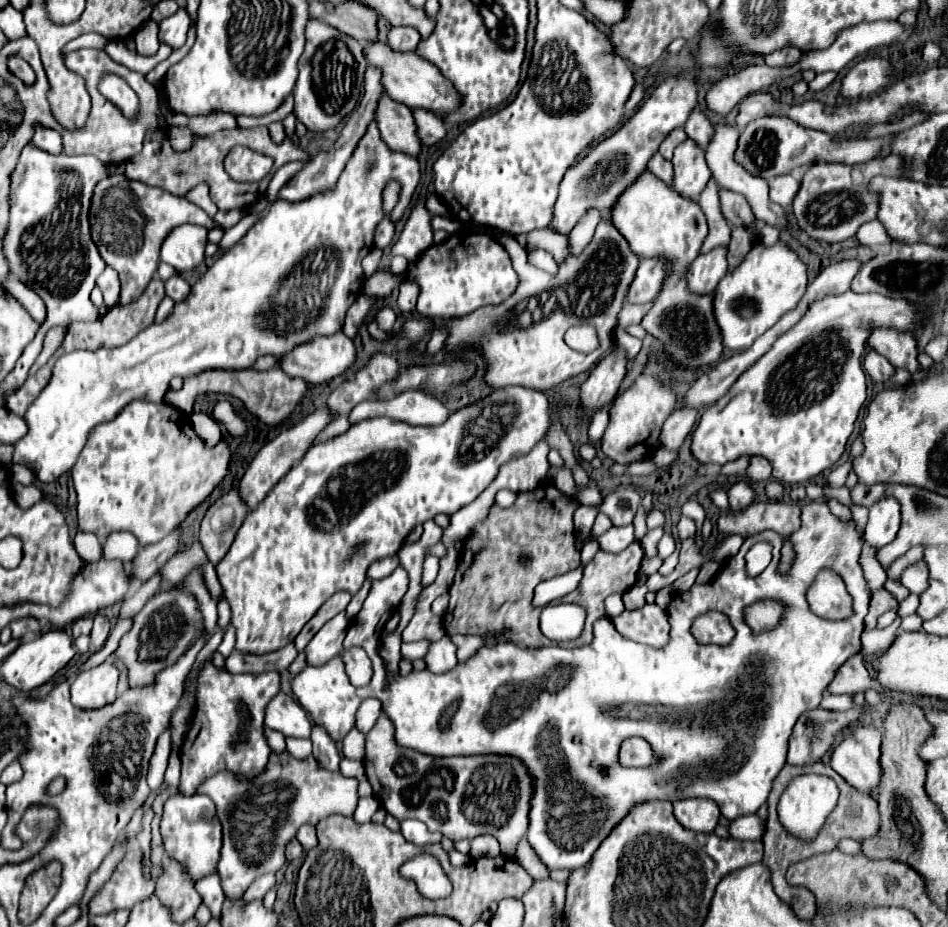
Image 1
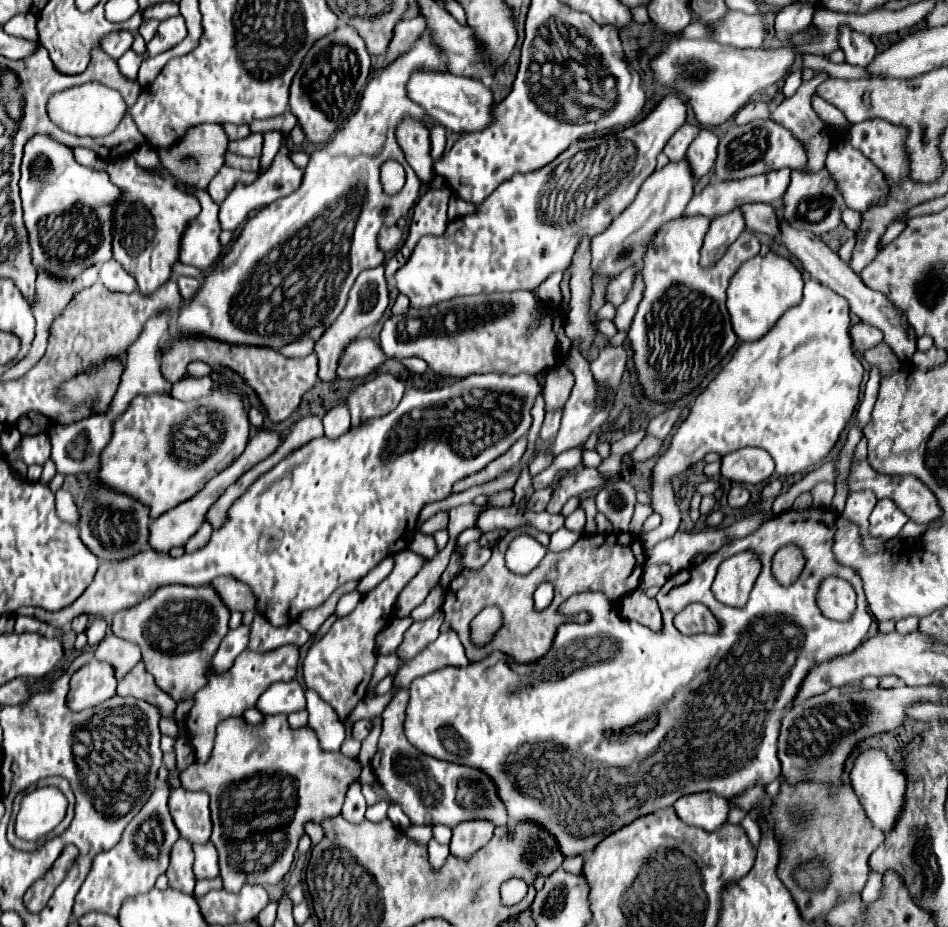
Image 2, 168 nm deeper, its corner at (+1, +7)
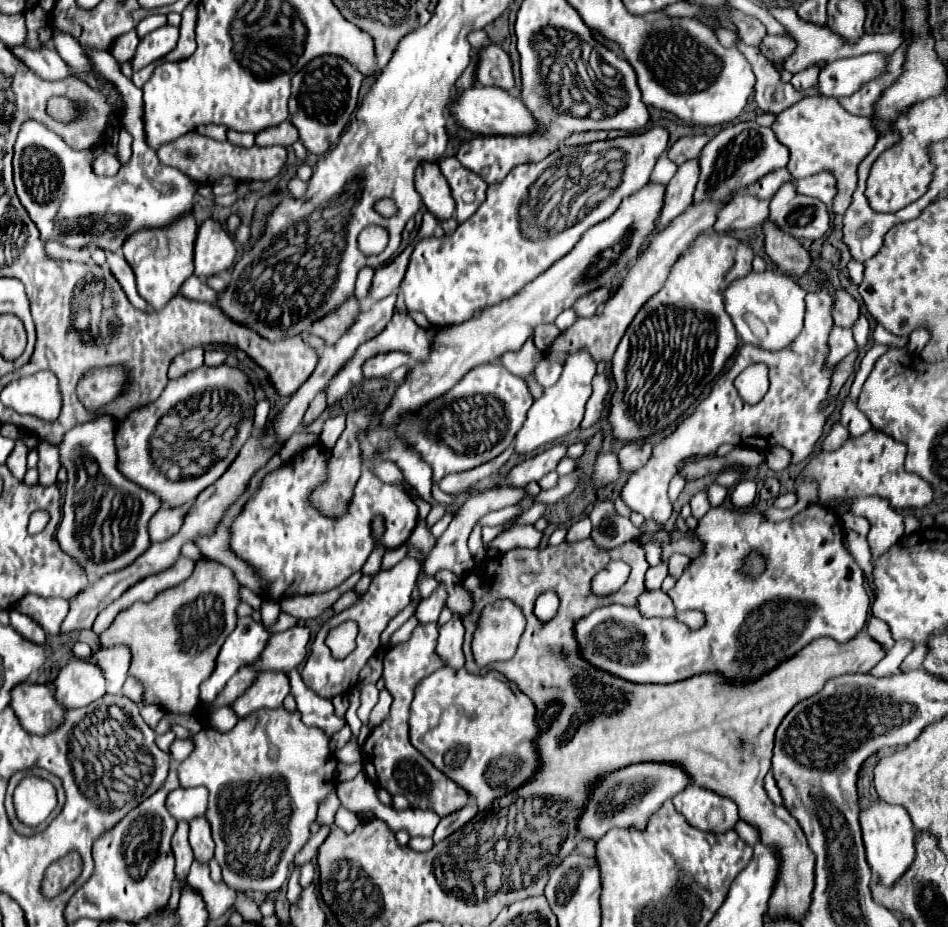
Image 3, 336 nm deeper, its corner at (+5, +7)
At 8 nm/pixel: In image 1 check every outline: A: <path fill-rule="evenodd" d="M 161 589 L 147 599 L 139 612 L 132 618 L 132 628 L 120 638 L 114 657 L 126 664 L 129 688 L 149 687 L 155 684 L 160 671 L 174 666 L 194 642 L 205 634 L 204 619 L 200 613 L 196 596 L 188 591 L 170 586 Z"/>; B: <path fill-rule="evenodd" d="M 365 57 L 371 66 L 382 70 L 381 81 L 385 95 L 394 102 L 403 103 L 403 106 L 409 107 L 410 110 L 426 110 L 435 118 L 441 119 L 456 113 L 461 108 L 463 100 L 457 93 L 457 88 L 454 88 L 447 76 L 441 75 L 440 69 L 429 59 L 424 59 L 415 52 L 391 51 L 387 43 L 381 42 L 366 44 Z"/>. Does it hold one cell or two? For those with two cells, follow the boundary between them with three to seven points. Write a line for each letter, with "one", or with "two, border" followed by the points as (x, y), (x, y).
A: one
B: one

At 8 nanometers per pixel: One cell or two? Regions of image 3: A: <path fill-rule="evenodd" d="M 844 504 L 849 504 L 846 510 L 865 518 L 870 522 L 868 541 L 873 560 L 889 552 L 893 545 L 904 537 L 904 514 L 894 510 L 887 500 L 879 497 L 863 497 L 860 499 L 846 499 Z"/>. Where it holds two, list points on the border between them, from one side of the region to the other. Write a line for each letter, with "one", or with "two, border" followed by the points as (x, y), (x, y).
A: one

